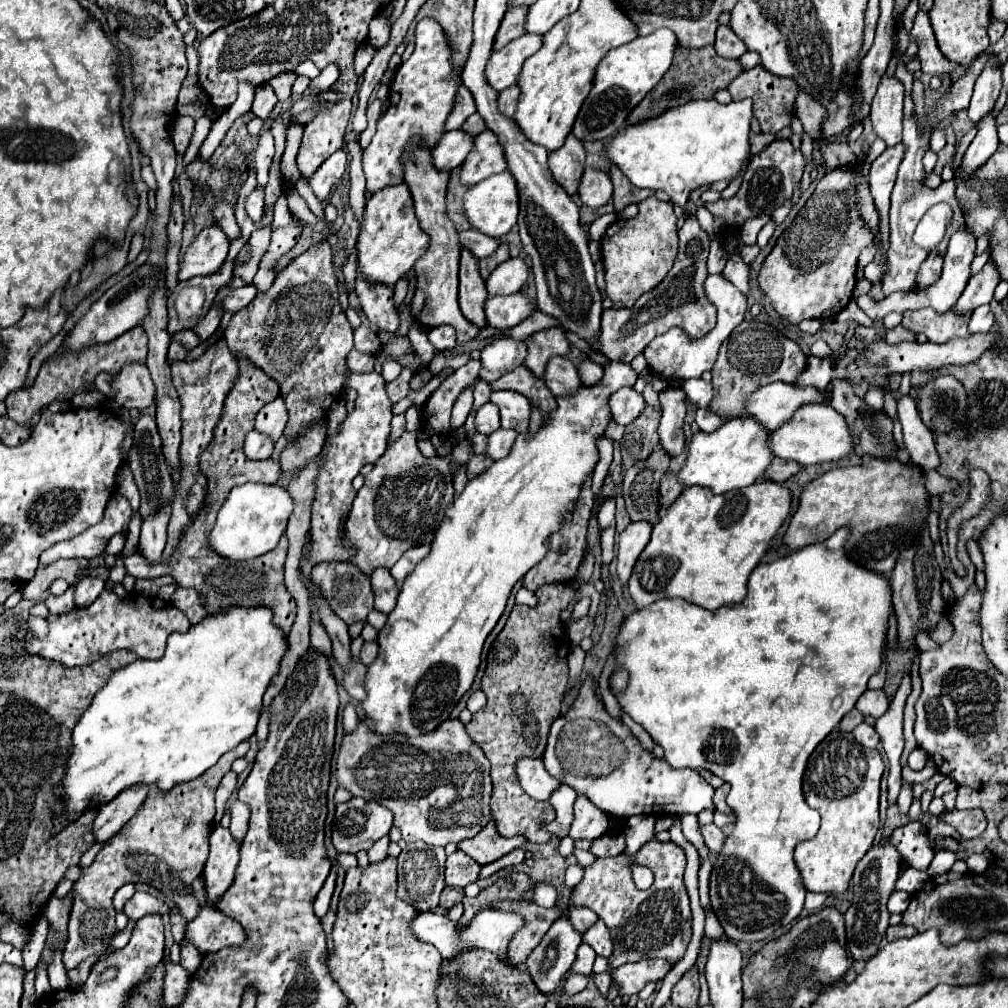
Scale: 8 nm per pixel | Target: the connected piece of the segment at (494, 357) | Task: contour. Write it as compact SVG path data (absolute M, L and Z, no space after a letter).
M498 337L494 343L482 349L480 361L480 379L492 383L504 373L520 367L528 355L528 347L524 341L512 337Z

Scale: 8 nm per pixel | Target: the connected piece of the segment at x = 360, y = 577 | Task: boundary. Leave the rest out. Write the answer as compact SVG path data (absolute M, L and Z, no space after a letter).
M348 561L316 563L312 567L310 579L322 589L326 599L332 603L330 607L336 611L336 615L340 615L340 619L344 619L348 625L358 623L358 621L366 621L368 613L374 609L374 595L372 595L372 587L370 587L370 577L364 575L356 565L352 565Z

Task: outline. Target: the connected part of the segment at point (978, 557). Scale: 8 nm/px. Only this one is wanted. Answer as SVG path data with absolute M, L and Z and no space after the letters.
M974 540L968 541L967 549L970 555L970 559L972 563L974 563L975 567L980 571L984 571L985 565L983 555L977 542Z

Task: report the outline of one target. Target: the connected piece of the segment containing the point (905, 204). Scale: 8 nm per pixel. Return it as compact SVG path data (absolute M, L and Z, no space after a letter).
M912 117L910 121L904 121L904 131L906 131L906 137L904 137L904 145L906 145L906 157L900 165L900 171L898 171L898 179L896 179L896 185L894 185L894 191L892 191L892 207L890 207L890 249L888 249L888 271L886 275L882 277L882 291L884 295L890 295L894 291L912 291L916 287L916 275L920 271L920 263L924 263L924 259L928 257L928 251L926 249L920 249L914 245L912 241L912 235L914 235L914 229L916 229L916 223L922 219L922 215L936 203L948 203L952 209L954 209L954 221L952 225L948 227L944 241L937 247L938 252L942 257L946 255L946 250L950 240L950 235L954 235L956 231L962 231L964 229L964 213L960 209L960 205L956 203L956 197L954 197L954 181L942 182L942 184L936 189L928 189L924 185L924 169L922 169L922 155L928 151L928 137L930 137L930 127L924 129L924 135L920 137L920 131L922 127L916 125L916 119Z

